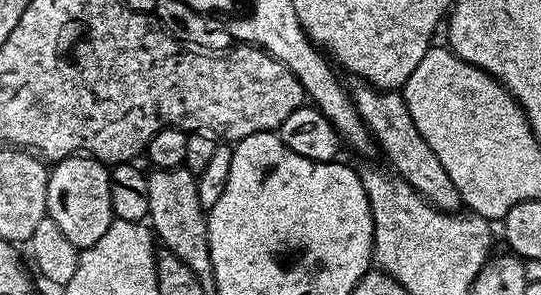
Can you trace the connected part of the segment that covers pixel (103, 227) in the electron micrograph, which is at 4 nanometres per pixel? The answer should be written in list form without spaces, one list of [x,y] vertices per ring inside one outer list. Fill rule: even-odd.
[[[76,155],[64,161],[54,162],[48,175],[47,214],[61,227],[65,239],[77,250],[93,247],[105,231],[109,231],[113,214],[111,212],[111,175],[108,166],[96,157]]]

